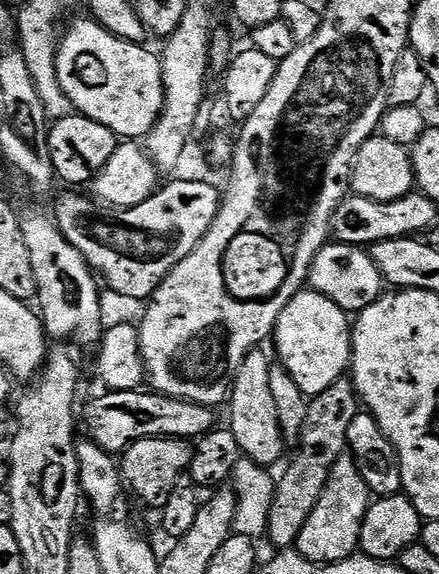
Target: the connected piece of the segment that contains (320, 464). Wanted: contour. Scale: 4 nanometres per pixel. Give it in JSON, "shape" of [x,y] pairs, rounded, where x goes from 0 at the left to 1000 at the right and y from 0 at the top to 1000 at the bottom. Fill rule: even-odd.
{"shape":[[[802,662],[765,664],[745,681],[706,697],[699,709],[699,733],[690,737],[686,765],[674,777],[677,791],[658,810],[658,819],[642,831],[629,833],[631,854],[613,892],[613,925],[608,943],[624,949],[624,958],[649,960],[674,951],[681,925],[690,925],[690,911],[718,890],[718,876],[727,876],[727,862],[736,862],[736,848],[745,848],[745,834],[754,828],[754,814],[774,796],[790,789],[790,749],[800,746],[800,730],[818,718],[818,693]]]}

